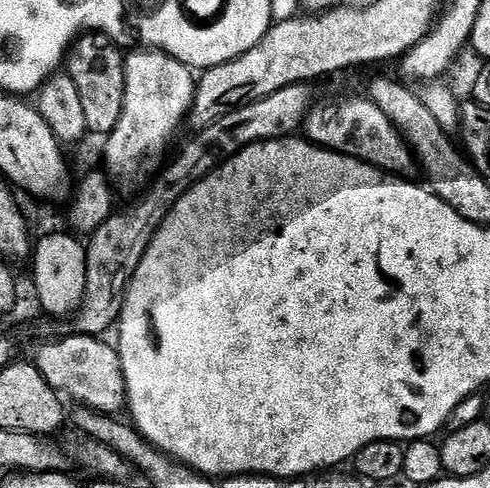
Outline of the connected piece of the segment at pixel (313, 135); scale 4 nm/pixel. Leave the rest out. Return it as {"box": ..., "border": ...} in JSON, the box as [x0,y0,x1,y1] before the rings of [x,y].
{"box":[304,95,416,174],"border":[[[365,95],[350,96],[342,101],[334,100],[319,108],[317,105],[306,117],[304,136],[320,148],[355,156],[357,160],[363,160],[373,168],[381,168],[387,174],[406,174],[416,164],[414,153],[402,141],[402,136],[392,126],[384,110],[380,110],[380,106],[373,104]]]}

